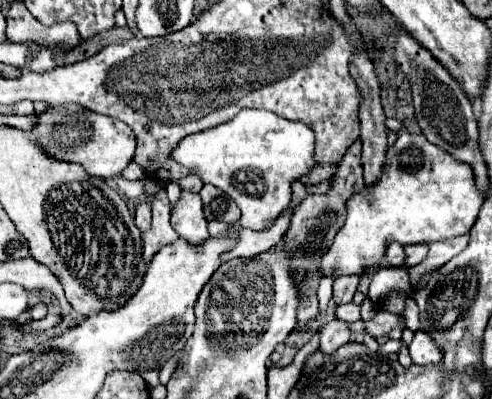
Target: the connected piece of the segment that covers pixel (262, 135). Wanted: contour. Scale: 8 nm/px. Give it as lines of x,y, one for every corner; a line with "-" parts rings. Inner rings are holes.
241,110
231,122
181,140
173,150
173,160
191,168
193,174
221,188
237,202
241,218
235,228
259,232
289,206
291,182
317,166
313,152
315,132
303,122
291,122
265,110

